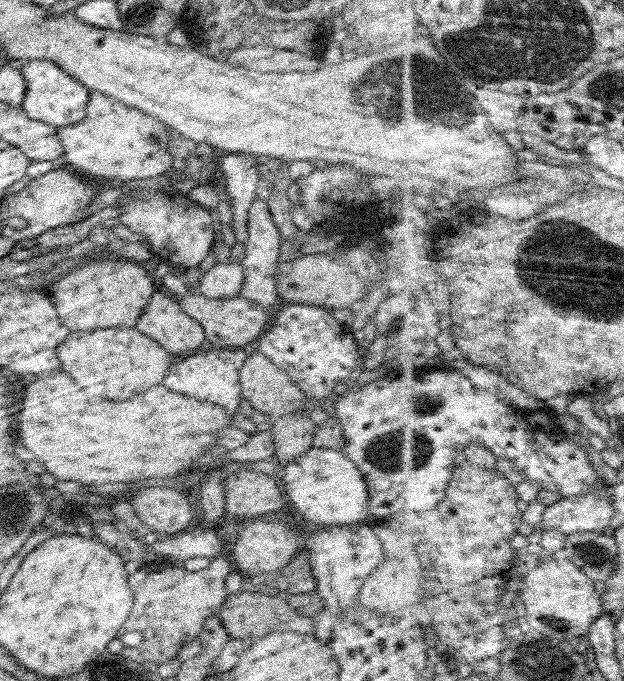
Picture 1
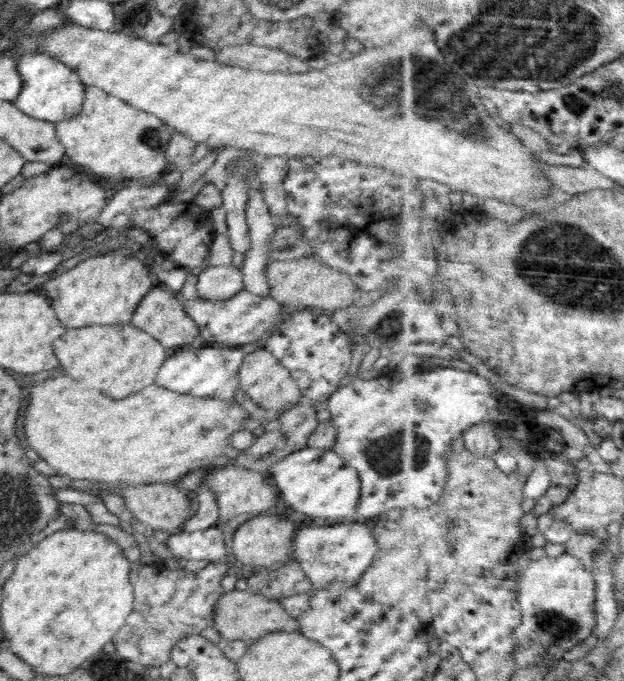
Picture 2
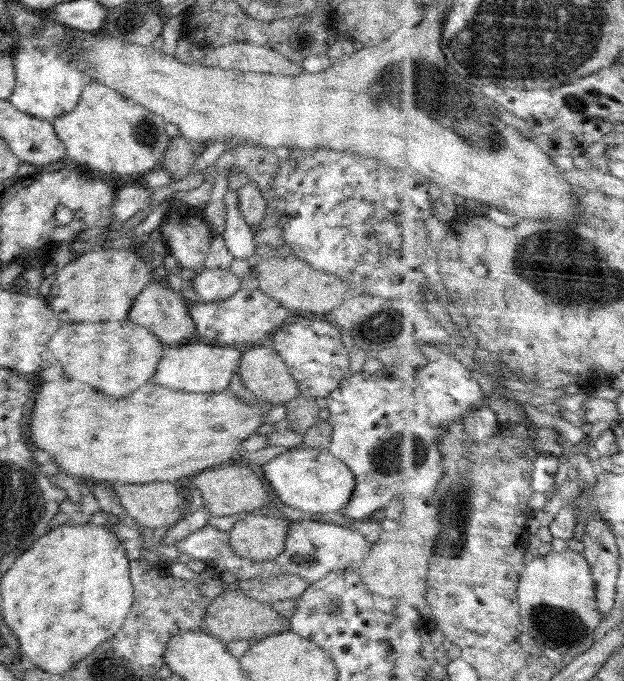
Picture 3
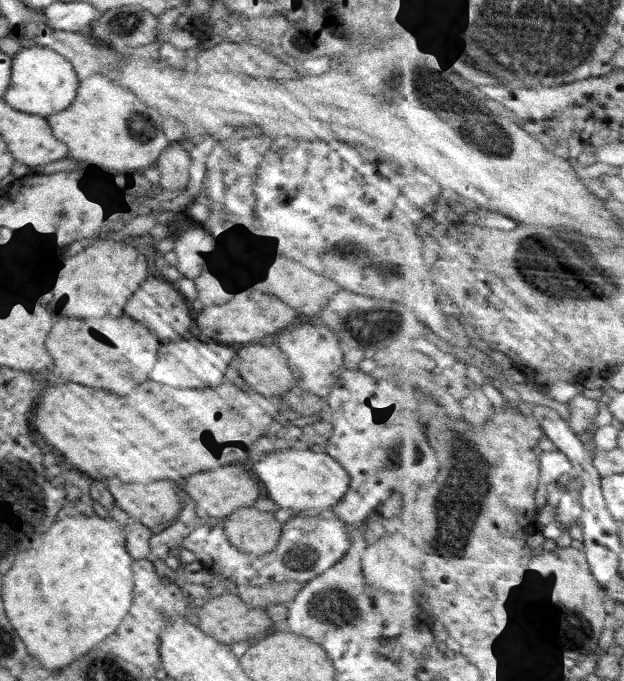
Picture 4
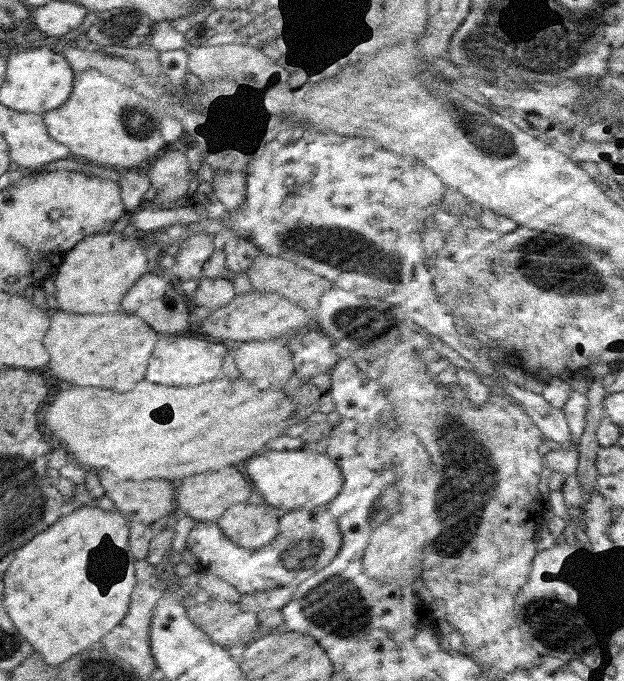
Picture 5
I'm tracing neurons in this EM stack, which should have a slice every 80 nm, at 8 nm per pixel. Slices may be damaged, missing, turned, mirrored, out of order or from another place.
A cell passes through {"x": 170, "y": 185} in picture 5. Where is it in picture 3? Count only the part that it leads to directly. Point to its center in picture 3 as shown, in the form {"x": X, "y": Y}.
{"x": 179, "y": 160}

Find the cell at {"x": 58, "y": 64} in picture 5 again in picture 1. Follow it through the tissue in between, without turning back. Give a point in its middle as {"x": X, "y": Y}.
{"x": 53, "y": 97}

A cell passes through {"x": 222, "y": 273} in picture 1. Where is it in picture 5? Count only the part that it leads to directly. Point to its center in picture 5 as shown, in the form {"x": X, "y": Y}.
{"x": 212, "y": 294}

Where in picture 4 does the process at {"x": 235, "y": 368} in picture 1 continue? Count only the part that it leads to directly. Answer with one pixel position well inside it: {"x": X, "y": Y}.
{"x": 185, "y": 364}

